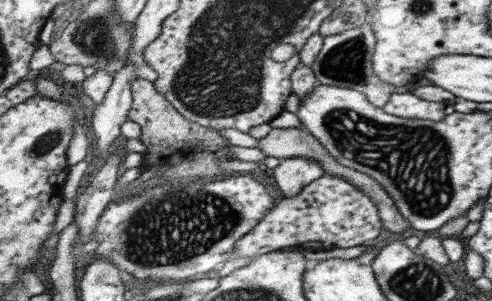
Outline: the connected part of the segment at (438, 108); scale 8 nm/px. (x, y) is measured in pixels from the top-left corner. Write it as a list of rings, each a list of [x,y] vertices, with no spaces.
[[[400,90],[392,93],[381,109],[400,118],[438,122],[453,111],[452,105],[453,101],[432,102],[422,100],[410,93],[410,90]]]

